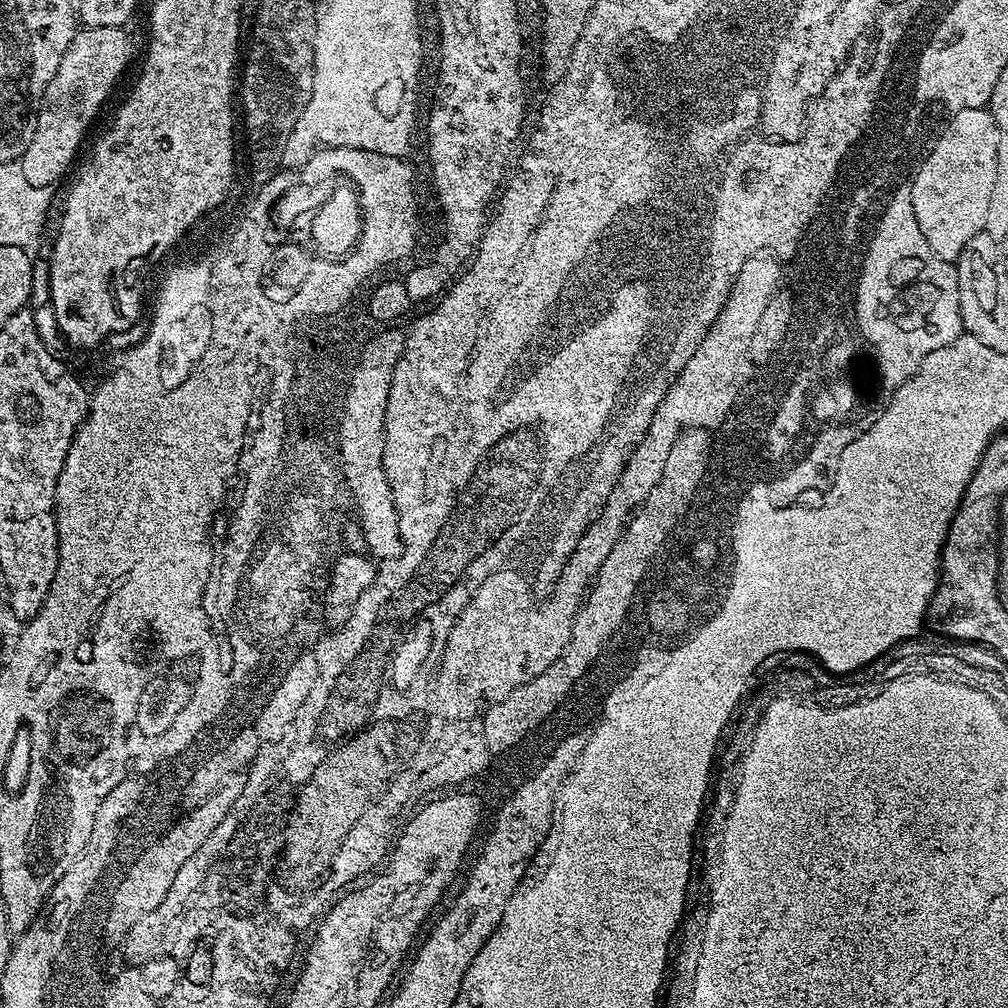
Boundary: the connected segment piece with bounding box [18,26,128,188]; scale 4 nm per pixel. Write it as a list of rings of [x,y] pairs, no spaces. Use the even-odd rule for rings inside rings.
[[[94,26],[93,28],[81,27],[75,38],[70,42],[54,78],[44,91],[44,99],[40,102],[40,107],[36,114],[36,129],[34,138],[26,150],[26,154],[21,156],[19,164],[22,166],[22,174],[26,174],[26,182],[30,186],[42,186],[52,188],[55,180],[67,170],[72,164],[72,159],[76,156],[76,151],[80,148],[80,143],[84,140],[84,135],[88,132],[88,127],[92,124],[92,119],[100,112],[100,107],[108,100],[108,95],[112,92],[112,87],[116,84],[116,79],[124,72],[124,67],[128,64],[128,36],[124,28],[114,26]]]

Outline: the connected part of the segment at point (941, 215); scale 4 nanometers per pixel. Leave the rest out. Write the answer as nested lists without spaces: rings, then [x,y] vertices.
[[[962,110],[958,115],[958,124],[959,121],[960,132],[945,130],[940,133],[938,141],[940,168],[921,166],[916,169],[916,176],[912,179],[912,205],[914,206],[914,218],[918,218],[918,230],[922,230],[922,238],[926,238],[926,246],[930,246],[930,250],[934,250],[938,259],[949,262],[956,262],[956,252],[960,252],[960,248],[964,248],[964,240],[968,240],[968,236],[972,236],[972,232],[976,232],[976,228],[980,228],[980,224],[984,224],[984,208],[988,208],[988,188],[992,188],[992,164],[996,164],[996,131],[992,129],[992,120],[988,120],[988,116],[984,116],[984,112]]]

